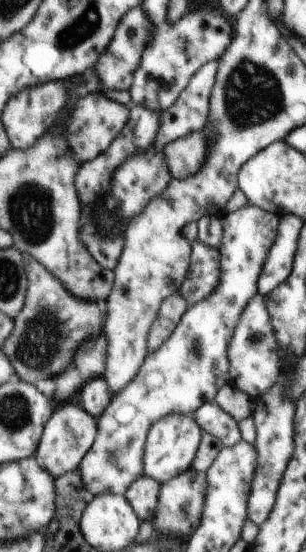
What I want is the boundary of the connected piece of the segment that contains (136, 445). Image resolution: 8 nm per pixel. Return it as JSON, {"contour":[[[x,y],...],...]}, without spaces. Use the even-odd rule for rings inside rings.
{"contour":[[[248,205],[236,212],[223,211],[220,222],[224,228],[220,248],[217,248],[220,252],[220,284],[206,300],[188,307],[172,336],[154,352],[147,354],[132,382],[128,382],[124,390],[113,395],[110,404],[98,418],[95,441],[78,468],[89,497],[106,493],[125,495],[132,482],[143,475],[144,443],[152,424],[169,414],[192,416],[202,404],[214,402],[220,388],[231,383],[228,344],[246,304],[258,293],[258,277],[276,240],[279,217],[262,208]]]}

